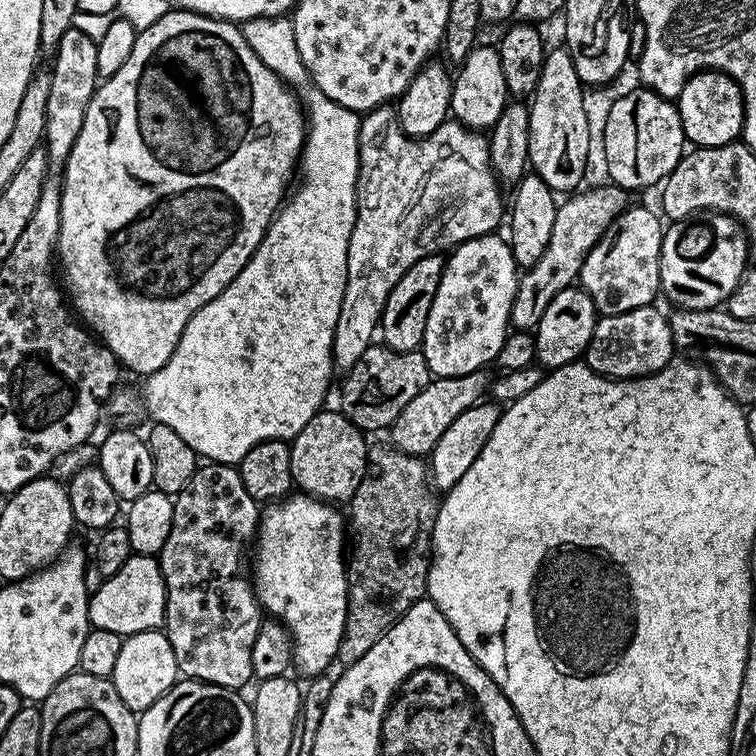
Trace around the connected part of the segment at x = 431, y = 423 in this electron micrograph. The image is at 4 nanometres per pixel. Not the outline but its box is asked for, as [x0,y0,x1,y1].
[390,371,490,457]

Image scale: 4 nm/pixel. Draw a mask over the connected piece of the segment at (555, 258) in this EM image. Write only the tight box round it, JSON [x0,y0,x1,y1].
[511,182,631,330]

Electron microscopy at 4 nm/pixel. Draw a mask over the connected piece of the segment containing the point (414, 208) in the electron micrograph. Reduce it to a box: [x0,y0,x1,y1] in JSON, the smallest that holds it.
[332,106,506,369]

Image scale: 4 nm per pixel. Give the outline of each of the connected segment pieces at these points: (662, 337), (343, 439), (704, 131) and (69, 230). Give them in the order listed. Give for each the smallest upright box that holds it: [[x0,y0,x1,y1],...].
[[586,306,674,380],[290,411,370,502],[678,70,745,148],[56,10,306,378]]

